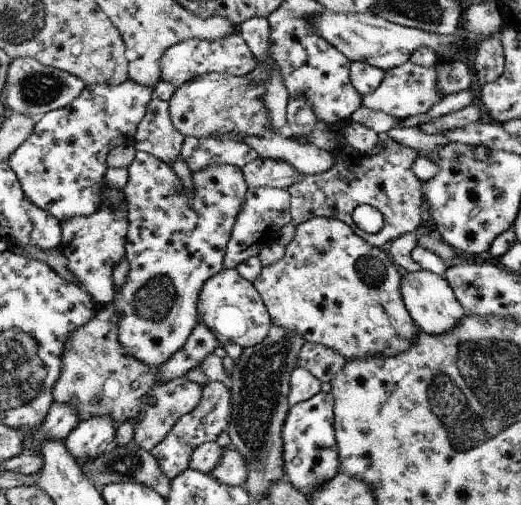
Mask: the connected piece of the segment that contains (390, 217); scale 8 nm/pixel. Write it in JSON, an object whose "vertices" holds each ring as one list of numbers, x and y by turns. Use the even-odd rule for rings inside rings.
{"vertices":[[317,122,310,133,290,137,291,141,309,144,333,156,333,165,326,172,300,176,287,188,291,198,292,225,324,217,342,221,371,247,380,248,388,241,413,233,425,222,424,201,420,190,422,181,413,175,411,166,418,152,381,136,381,150,376,154,362,154,345,142,346,123],[358,205,372,205,383,216,384,226,379,233,368,234,354,225,352,213]]}

